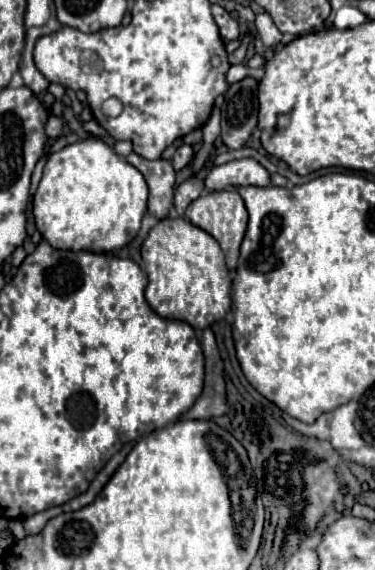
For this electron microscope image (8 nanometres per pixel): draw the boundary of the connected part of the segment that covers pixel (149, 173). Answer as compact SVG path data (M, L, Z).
M130 153L126 161L132 163L148 183L148 213L158 219L168 217L176 185L176 173L170 161L166 159L148 161L144 157L138 157L136 153Z

